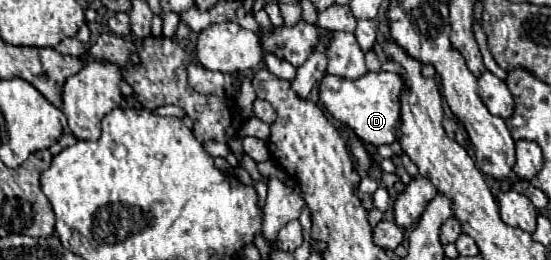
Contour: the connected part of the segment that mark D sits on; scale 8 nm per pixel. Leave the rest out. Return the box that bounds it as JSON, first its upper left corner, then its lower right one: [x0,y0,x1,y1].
[319,73,407,145]

